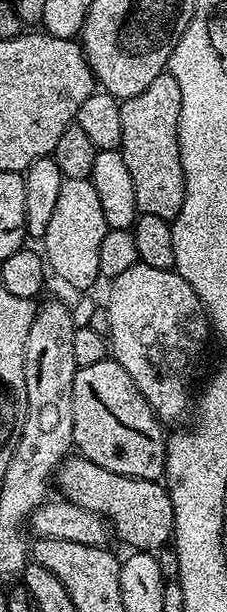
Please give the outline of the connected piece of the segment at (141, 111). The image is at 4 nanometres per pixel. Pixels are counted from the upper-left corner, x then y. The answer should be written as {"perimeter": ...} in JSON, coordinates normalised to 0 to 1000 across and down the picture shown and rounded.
{"perimeter":[[[722,119],[687,126],[599,158],[533,163],[529,199],[546,204],[546,224],[529,242],[546,257],[546,270],[564,270],[564,283],[581,283],[581,302],[599,309],[599,335],[630,351],[722,355],[762,361],[793,348],[793,335],[811,335],[811,270],[793,263],[793,230],[784,206],[793,204],[793,139],[775,139],[775,126]]]}

